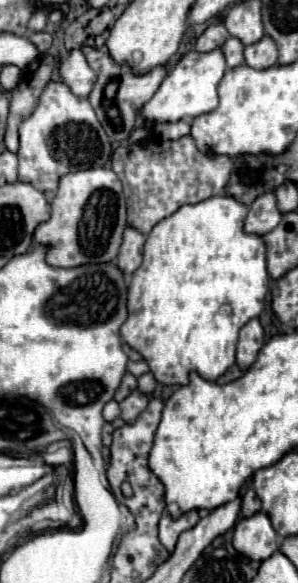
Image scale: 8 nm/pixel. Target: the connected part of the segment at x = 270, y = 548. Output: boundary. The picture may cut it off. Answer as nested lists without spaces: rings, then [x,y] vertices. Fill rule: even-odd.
[[[256,512],[250,518],[242,518],[234,528],[232,546],[250,560],[266,560],[276,552],[276,532],[266,512]]]

